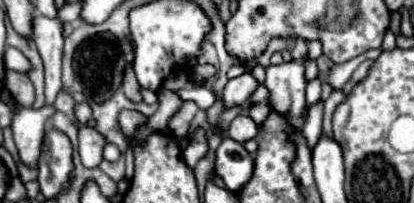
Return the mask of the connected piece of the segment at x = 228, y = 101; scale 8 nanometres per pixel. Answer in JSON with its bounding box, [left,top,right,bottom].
[222,71,258,109]

